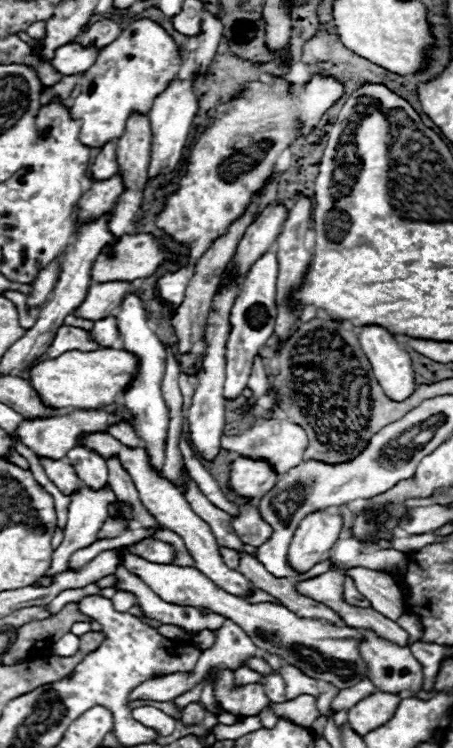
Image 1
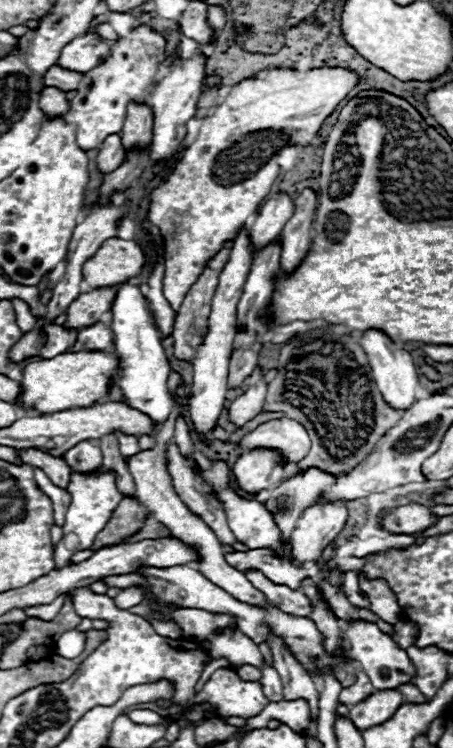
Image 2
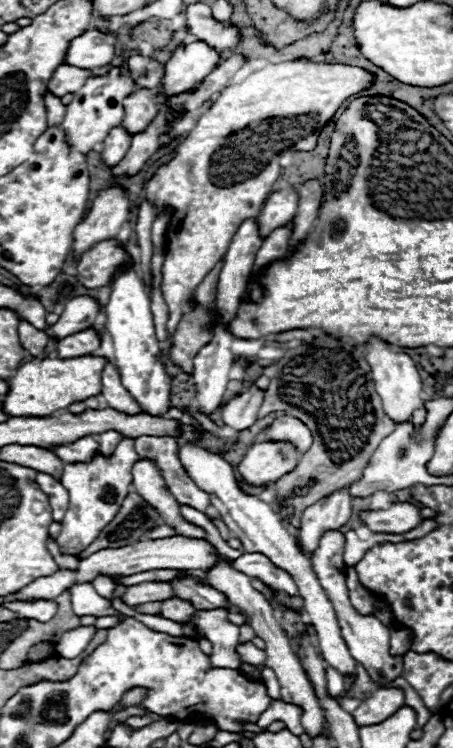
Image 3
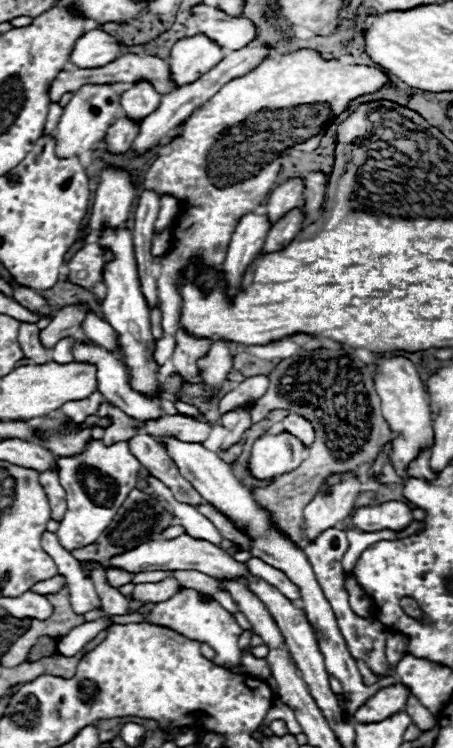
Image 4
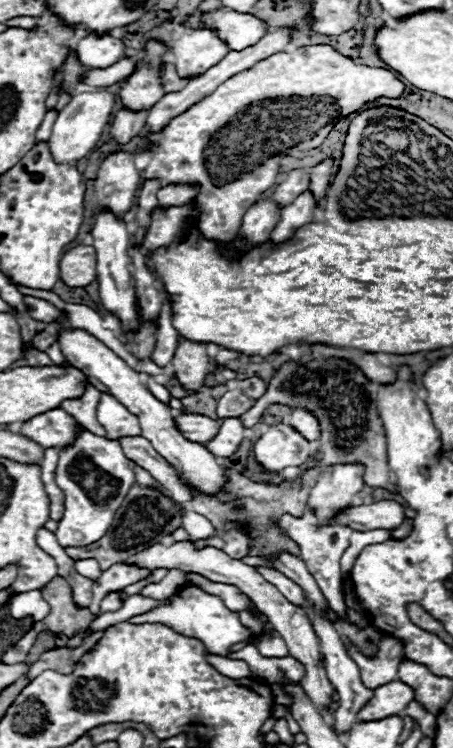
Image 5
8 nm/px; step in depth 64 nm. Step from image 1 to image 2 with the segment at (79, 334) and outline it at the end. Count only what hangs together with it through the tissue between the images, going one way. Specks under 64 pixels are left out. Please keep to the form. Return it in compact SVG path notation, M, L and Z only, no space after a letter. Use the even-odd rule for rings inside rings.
M44 324L44 330L48 334L48 342L40 350L42 358L52 358L56 354L62 354L66 348L70 348L74 344L76 334L78 334L78 330L64 330L56 324Z

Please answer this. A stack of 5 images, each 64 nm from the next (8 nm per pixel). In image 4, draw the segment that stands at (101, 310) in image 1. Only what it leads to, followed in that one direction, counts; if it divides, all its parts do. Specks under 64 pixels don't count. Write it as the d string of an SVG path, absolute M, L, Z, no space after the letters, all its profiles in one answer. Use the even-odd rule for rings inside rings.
M86 304L76 306L64 306L58 310L54 320L40 332L40 342L44 348L52 348L58 340L66 336L78 336L82 334L80 322L84 320L84 312L88 310Z

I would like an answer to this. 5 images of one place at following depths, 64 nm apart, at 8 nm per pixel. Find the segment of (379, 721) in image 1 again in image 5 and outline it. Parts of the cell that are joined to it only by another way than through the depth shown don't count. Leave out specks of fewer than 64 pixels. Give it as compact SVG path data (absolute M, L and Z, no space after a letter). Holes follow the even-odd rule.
M402 680L388 682L388 684L374 690L372 700L362 708L362 712L358 714L358 720L368 722L368 720L382 720L388 716L396 716L414 698L416 696L414 696L412 688L408 688L408 684L404 684Z

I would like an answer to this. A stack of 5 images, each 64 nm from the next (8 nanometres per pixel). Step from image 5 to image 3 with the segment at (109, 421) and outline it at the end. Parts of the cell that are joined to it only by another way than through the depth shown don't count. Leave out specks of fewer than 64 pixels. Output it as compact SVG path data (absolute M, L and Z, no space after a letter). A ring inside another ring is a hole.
M108 430L108 432L100 434L100 438L98 438L100 450L102 450L104 454L112 452L112 448L116 448L116 444L118 444L122 438L126 438L126 436L124 436L124 434L120 434L120 432L116 432L116 430Z

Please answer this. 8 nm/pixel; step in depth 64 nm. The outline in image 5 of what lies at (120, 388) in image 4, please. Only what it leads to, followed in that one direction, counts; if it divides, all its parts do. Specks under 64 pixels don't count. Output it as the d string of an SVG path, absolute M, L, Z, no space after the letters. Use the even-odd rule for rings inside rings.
M70 324L60 326L56 342L60 344L60 350L62 350L62 356L66 358L66 362L70 366L82 370L90 384L94 384L102 394L108 392L108 394L116 396L116 400L120 400L128 410L132 410L132 412L136 412L136 416L140 416L142 436L152 442L152 446L156 448L156 452L160 452L160 456L164 456L178 472L182 472L186 478L190 478L204 492L216 494L220 490L220 486L224 482L224 468L216 462L216 458L202 444L190 442L182 436L182 432L176 428L172 408L158 402L148 392L148 388L144 386L144 380L142 380L142 374L134 372L122 358L118 358L98 338L90 336L88 332L80 330L80 328L72 328Z

